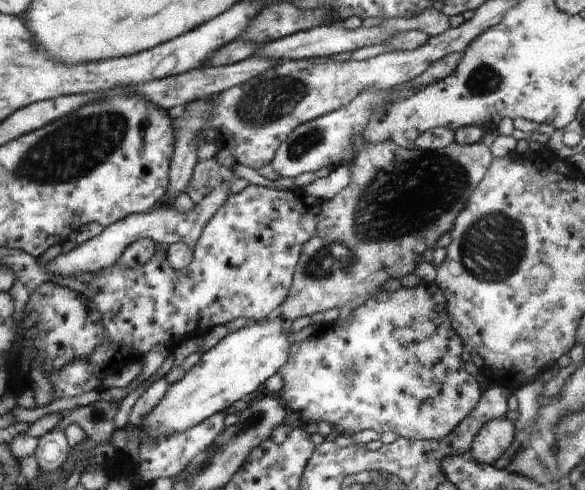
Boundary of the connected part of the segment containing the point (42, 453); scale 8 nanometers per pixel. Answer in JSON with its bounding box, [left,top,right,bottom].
[34,428,70,473]

